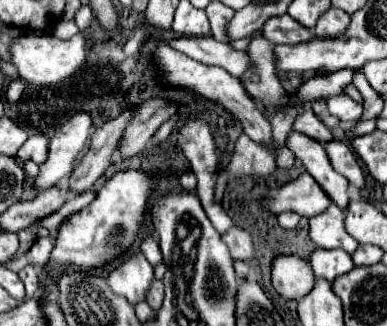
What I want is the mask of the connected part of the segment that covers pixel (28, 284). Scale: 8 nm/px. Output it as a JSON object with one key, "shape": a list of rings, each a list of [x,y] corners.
{"shape":[[[25,266],[21,272],[19,272],[19,278],[21,282],[25,284],[25,294],[27,298],[25,300],[31,300],[37,292],[37,282],[39,282],[39,272],[33,268],[33,266]]]}

